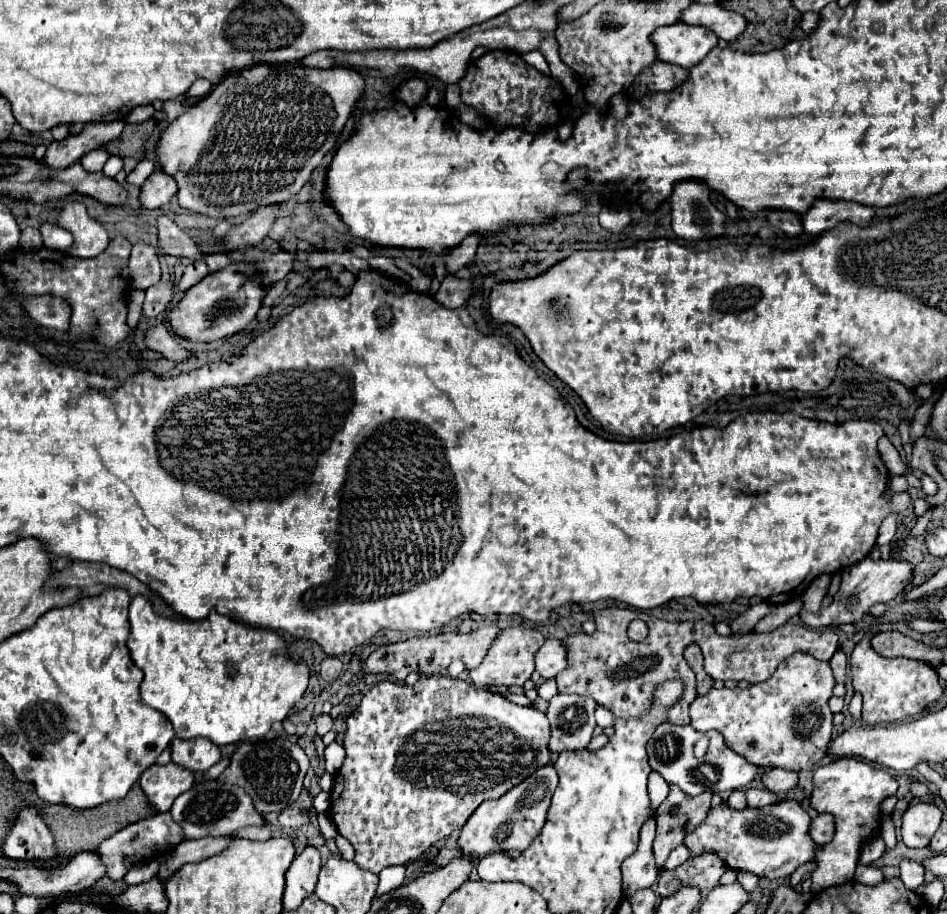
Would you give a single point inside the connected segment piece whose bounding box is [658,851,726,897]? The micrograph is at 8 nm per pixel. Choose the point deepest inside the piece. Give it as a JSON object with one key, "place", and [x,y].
{"place":[704,870]}

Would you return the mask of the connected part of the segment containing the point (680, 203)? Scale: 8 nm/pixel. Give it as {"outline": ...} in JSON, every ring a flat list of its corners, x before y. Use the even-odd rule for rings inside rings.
{"outline":[[688,179,682,183,676,183,672,189,672,195,668,197,668,203,672,207,672,229,682,239,710,239,724,233,724,215,712,205,710,201,710,187,702,181]]}

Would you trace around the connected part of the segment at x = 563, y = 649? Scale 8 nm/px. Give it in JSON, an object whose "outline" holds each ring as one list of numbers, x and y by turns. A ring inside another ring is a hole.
{"outline":[[546,639,536,657,536,671,542,679,552,679,568,665,568,647,560,639]]}

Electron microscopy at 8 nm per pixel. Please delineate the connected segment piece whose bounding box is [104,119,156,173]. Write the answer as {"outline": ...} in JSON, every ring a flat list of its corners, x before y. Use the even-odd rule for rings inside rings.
{"outline":[[154,119,146,121,144,125,124,125,124,131,118,139,110,141,108,145,104,145,104,149,108,149,110,155,118,155,124,159,124,171,130,173,142,159,144,159,144,147,152,135,156,127]]}

